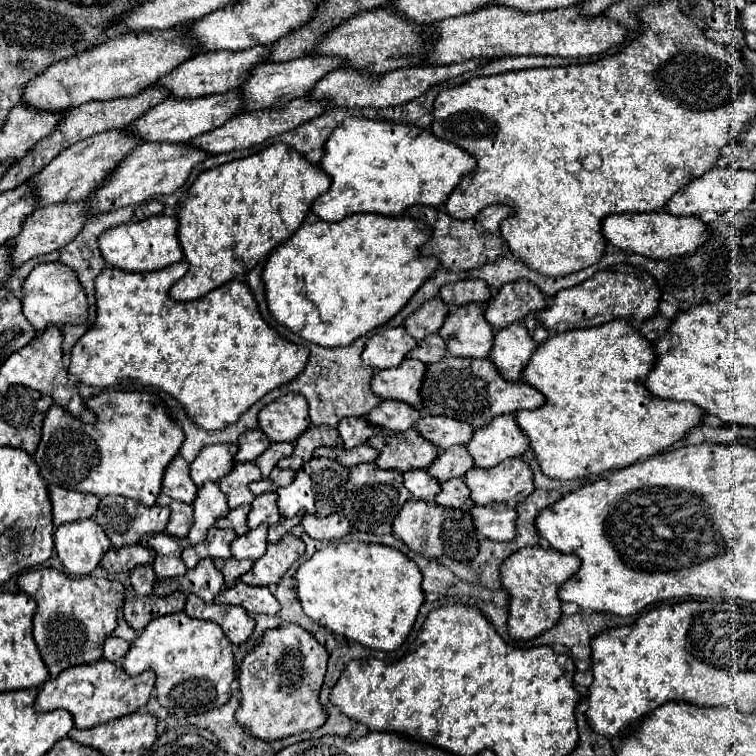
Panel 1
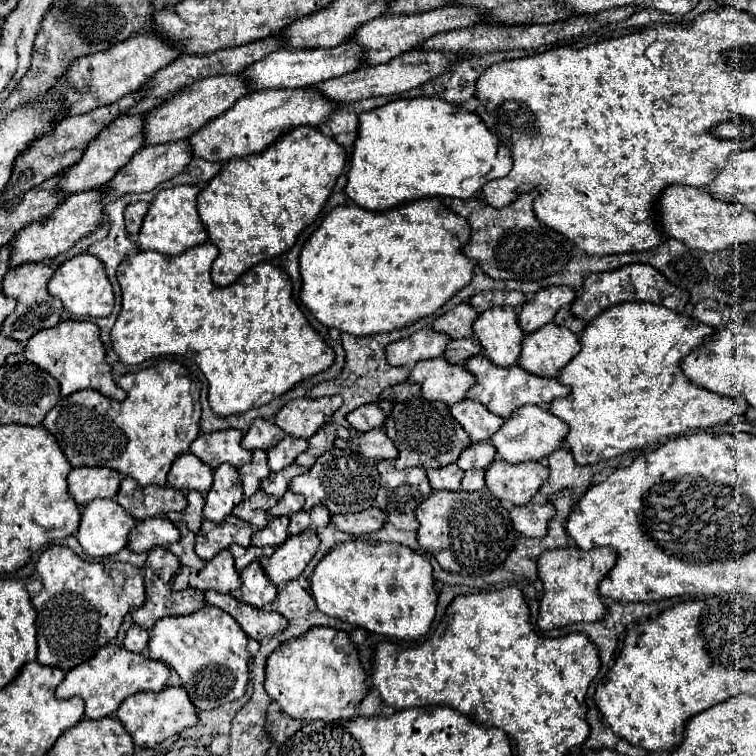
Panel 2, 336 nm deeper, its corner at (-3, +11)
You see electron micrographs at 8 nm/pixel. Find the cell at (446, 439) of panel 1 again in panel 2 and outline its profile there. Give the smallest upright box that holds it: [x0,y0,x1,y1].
[450,400,504,442]

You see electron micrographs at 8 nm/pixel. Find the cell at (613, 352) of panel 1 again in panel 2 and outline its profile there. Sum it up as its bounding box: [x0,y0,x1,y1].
[548,302,748,464]

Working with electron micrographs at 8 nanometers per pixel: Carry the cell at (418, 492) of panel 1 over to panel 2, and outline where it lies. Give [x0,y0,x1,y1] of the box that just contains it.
[426,464,462,490]

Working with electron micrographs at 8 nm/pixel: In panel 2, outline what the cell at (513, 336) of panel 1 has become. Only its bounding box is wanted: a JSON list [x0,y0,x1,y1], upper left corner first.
[518,322,578,378]

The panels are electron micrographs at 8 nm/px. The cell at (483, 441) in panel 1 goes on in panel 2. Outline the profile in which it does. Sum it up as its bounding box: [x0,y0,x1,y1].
[490,406,568,462]

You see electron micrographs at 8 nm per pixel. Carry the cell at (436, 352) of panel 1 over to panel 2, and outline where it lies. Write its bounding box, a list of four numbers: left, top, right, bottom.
[444,336,482,364]

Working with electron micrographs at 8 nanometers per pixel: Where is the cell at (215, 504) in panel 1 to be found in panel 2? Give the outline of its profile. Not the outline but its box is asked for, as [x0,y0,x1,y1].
[204,464,242,522]

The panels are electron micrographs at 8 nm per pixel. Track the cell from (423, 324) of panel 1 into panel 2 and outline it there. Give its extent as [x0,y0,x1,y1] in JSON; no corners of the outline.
[432,304,478,338]

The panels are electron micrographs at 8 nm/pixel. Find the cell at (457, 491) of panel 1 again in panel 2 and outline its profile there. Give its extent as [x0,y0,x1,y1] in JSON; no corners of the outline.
[462,470,484,492]

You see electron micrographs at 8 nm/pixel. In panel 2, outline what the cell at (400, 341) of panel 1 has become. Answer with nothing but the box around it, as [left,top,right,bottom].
[386,330,448,366]

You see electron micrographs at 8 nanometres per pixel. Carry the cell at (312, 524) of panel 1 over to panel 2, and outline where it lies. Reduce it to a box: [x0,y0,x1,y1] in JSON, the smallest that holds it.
[332,506,386,536]

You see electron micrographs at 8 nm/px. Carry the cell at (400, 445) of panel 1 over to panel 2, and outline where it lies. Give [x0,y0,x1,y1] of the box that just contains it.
[384,396,470,468]

